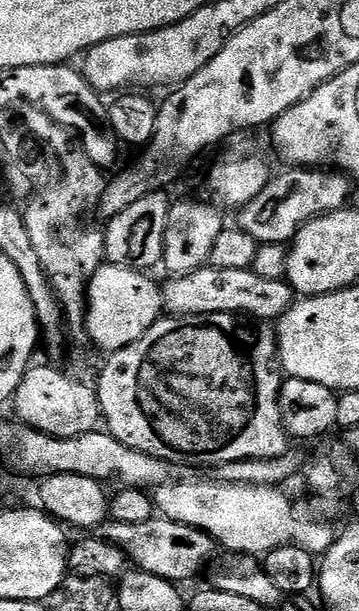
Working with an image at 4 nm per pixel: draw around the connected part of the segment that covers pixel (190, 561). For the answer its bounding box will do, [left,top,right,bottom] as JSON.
[102,516,218,584]

